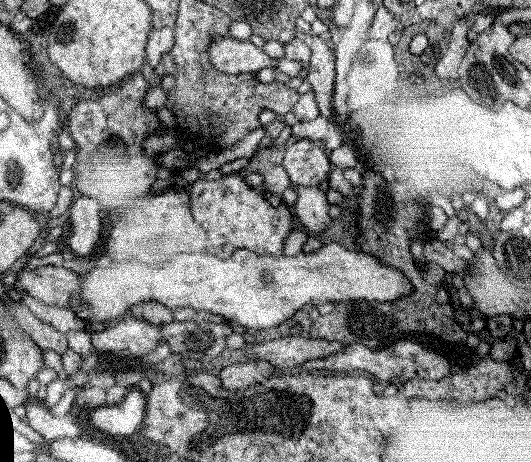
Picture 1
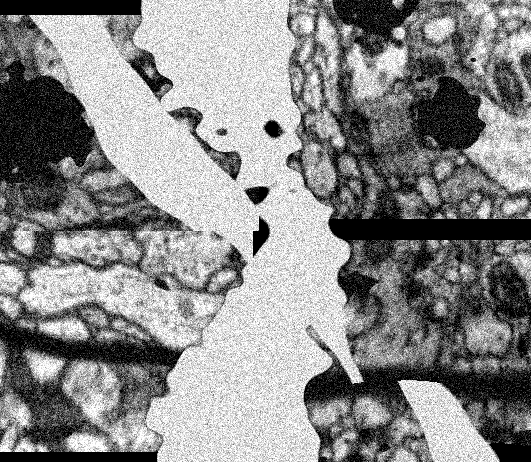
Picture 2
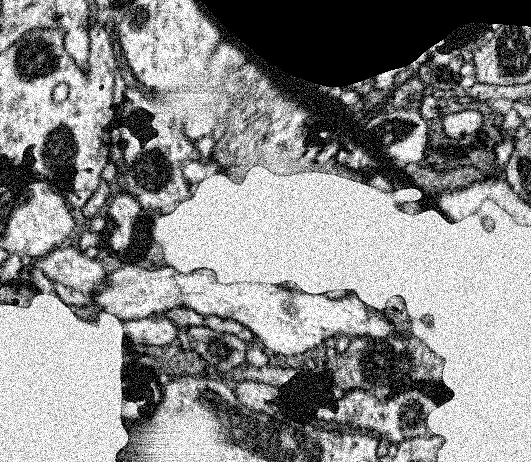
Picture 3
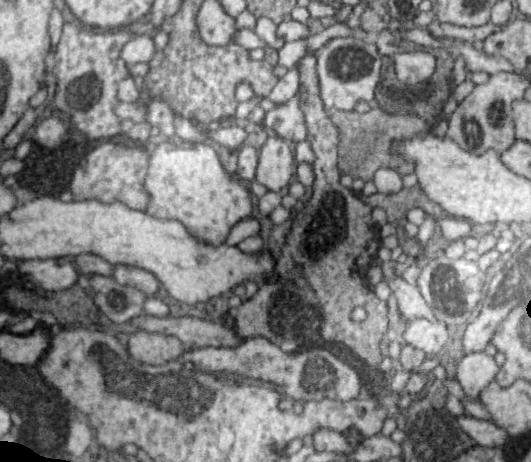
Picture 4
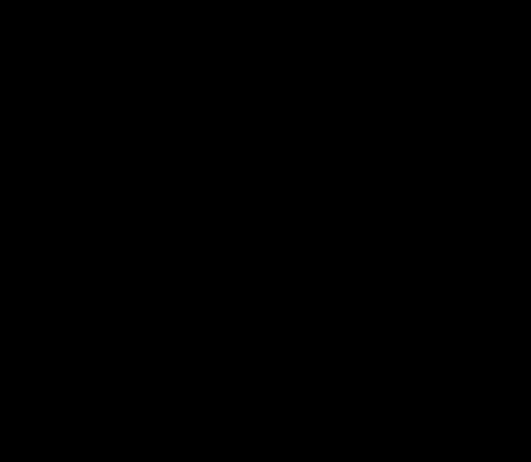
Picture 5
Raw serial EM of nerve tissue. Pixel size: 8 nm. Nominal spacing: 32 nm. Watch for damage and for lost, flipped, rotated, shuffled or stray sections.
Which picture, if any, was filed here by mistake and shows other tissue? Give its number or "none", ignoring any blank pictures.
none

